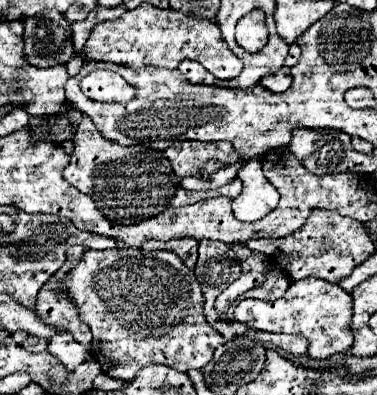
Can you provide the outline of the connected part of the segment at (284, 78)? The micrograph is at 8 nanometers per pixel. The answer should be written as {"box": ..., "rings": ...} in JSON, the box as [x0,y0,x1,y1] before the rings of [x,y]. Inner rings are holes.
{"box":[259,66,291,92],"rings":[[[283,66],[281,70],[277,70],[275,74],[267,74],[259,80],[261,86],[265,86],[271,92],[285,92],[291,86],[291,72],[287,66]]]}

